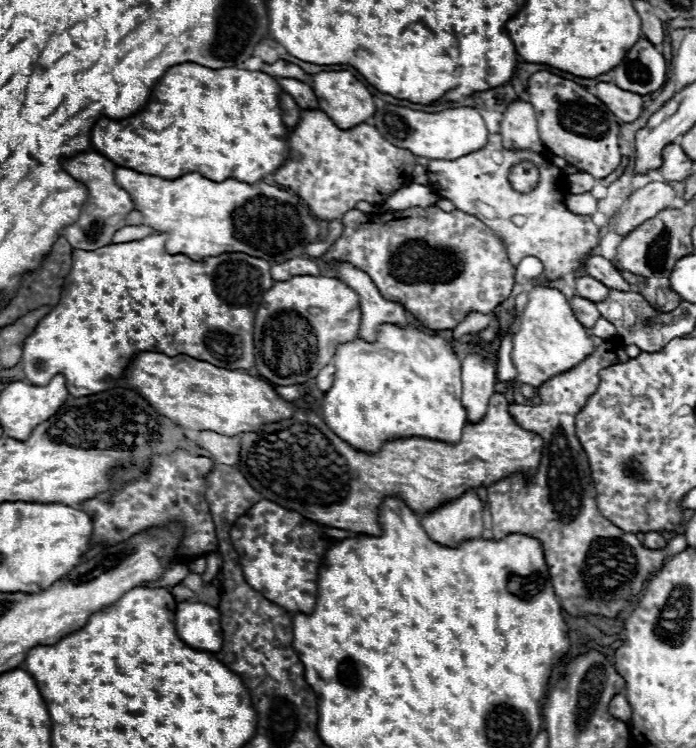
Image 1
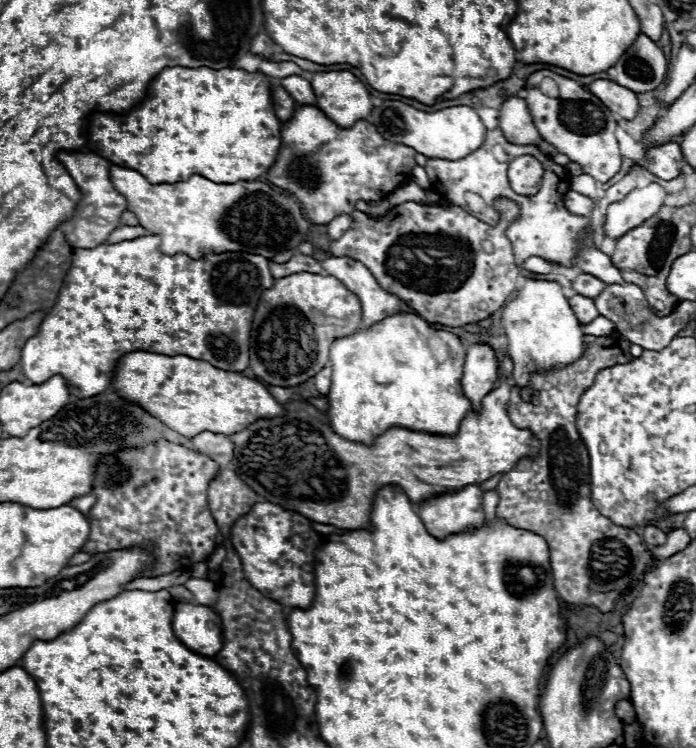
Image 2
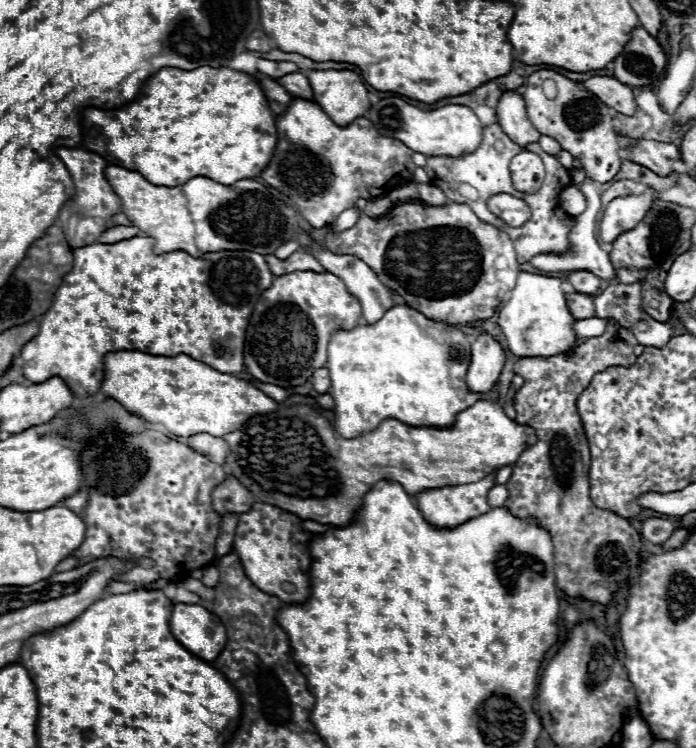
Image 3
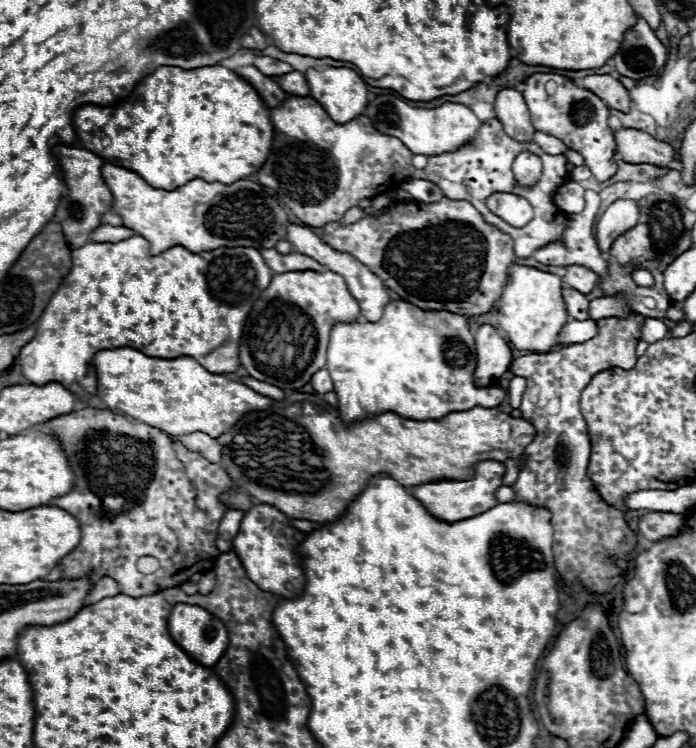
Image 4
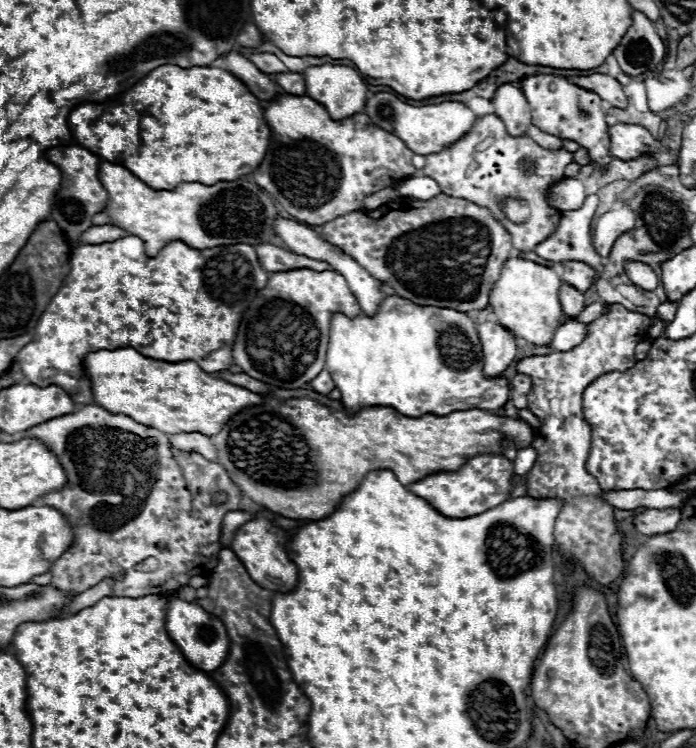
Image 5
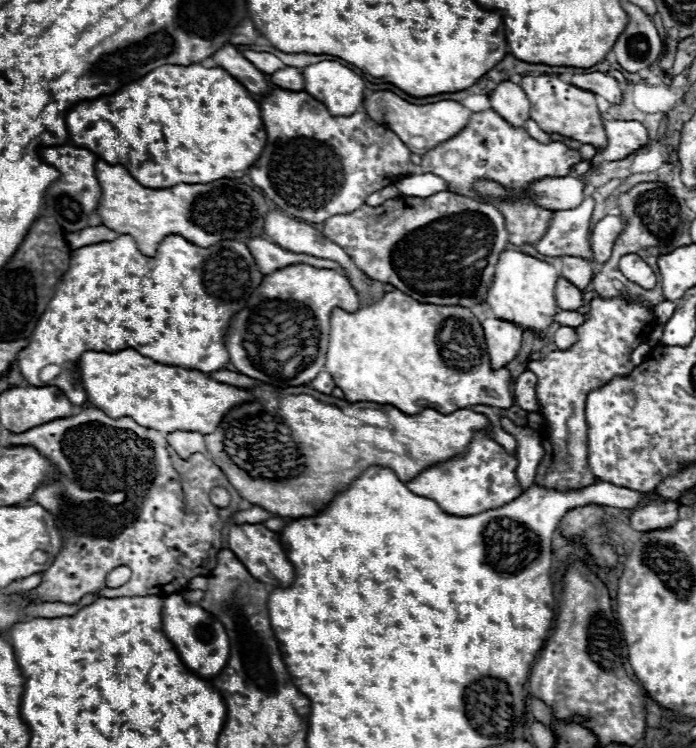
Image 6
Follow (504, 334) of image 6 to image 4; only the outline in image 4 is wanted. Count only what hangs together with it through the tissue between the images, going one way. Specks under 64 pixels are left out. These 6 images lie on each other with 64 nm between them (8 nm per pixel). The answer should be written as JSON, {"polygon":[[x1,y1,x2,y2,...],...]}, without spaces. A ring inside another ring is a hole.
{"polygon":[[482,324,474,332,474,340,478,348,478,368,474,372,474,382,494,384,510,368,512,346,490,324]]}

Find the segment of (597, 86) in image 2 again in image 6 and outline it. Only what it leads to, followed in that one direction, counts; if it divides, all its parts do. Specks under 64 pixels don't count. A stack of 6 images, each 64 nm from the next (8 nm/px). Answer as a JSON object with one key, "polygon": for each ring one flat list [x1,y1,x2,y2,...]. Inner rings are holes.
{"polygon":[[590,72,590,74,572,74,570,76,570,84,574,84,576,88,594,92,602,98,606,98,612,104,618,104,618,100,622,100,622,90,618,86,618,80,614,80,612,76,604,74,604,72]]}

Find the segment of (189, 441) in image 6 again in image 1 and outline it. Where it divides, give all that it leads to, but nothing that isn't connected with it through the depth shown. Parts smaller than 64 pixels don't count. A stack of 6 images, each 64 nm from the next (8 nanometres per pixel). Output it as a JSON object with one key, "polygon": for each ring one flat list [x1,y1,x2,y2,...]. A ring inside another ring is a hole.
{"polygon":[[210,430,198,434,196,444,210,452,212,460,218,464,236,464,238,462,238,436,224,436]]}

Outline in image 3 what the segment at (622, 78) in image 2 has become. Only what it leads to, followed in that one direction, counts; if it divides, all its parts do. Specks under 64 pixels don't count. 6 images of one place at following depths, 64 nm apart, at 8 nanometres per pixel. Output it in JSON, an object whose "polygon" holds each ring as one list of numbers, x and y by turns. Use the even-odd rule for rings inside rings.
{"polygon":[[636,26,630,42,612,62,614,78,628,86,654,84,664,76,666,52,644,26]]}

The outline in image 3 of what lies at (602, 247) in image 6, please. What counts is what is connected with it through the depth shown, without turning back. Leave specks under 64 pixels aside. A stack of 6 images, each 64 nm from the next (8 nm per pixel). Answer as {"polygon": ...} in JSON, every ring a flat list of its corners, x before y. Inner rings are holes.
{"polygon":[[644,192,642,196,624,196,612,200,600,220,600,240,604,244,612,244,622,232,634,228,634,224,638,224,638,220,642,220,642,216,646,216,650,210,654,198,654,192]]}

